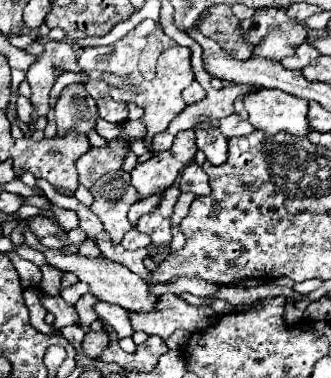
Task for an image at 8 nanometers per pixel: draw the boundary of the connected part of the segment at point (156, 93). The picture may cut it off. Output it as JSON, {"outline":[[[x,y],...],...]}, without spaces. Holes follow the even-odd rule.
{"outline":[[[151,19],[141,21],[123,39],[109,47],[83,49],[79,57],[79,67],[85,75],[89,75],[89,79],[99,77],[101,81],[105,81],[115,101],[133,101],[145,111],[143,121],[147,125],[147,137],[143,143],[147,149],[153,135],[165,131],[171,119],[187,107],[181,93],[195,79],[191,67],[191,51],[169,39],[163,33],[163,27]],[[103,55],[109,55],[109,59],[103,59]]]}

